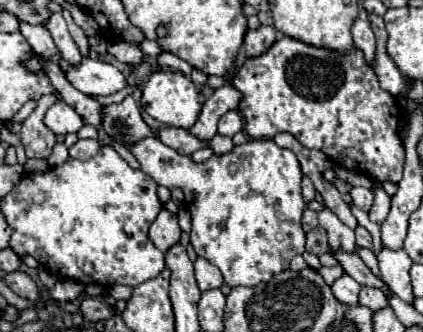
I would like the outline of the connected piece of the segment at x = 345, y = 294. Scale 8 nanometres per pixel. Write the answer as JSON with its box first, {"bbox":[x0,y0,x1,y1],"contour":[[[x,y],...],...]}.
{"bbox":[332,274,360,304],"contour":[[[342,274],[334,284],[332,284],[332,292],[334,296],[342,302],[342,304],[358,304],[358,292],[360,292],[360,284],[348,276],[348,274]]]}

